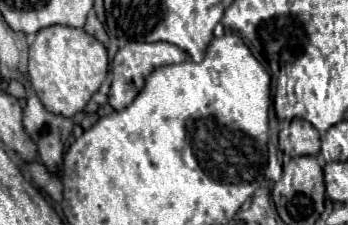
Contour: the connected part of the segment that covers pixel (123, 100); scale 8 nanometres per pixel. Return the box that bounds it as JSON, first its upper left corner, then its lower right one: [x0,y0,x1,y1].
[108,42,188,110]

